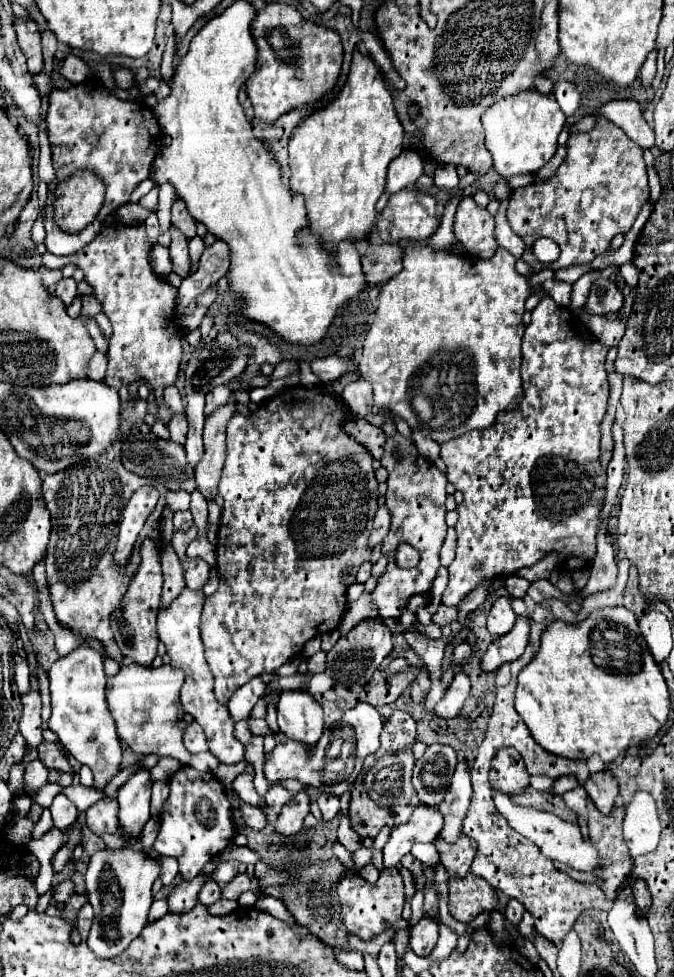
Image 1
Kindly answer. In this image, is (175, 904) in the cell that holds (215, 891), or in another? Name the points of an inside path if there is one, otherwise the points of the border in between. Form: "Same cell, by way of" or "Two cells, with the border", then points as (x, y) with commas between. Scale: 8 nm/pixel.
Two cells, with the border (198, 903), (199, 892), (201, 891), (201, 888), (203, 888), (205, 882), (209, 878)

